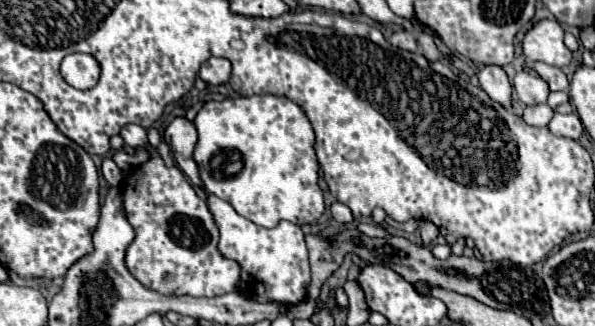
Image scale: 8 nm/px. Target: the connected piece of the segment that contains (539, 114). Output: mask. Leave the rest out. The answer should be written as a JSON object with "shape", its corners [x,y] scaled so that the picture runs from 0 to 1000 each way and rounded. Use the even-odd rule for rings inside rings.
{"shape":[[[916,316],[916,322],[896,322],[896,328],[882,328],[882,347],[879,347],[879,371],[896,383],[896,390],[913,390],[926,371],[929,359],[929,334]]]}

